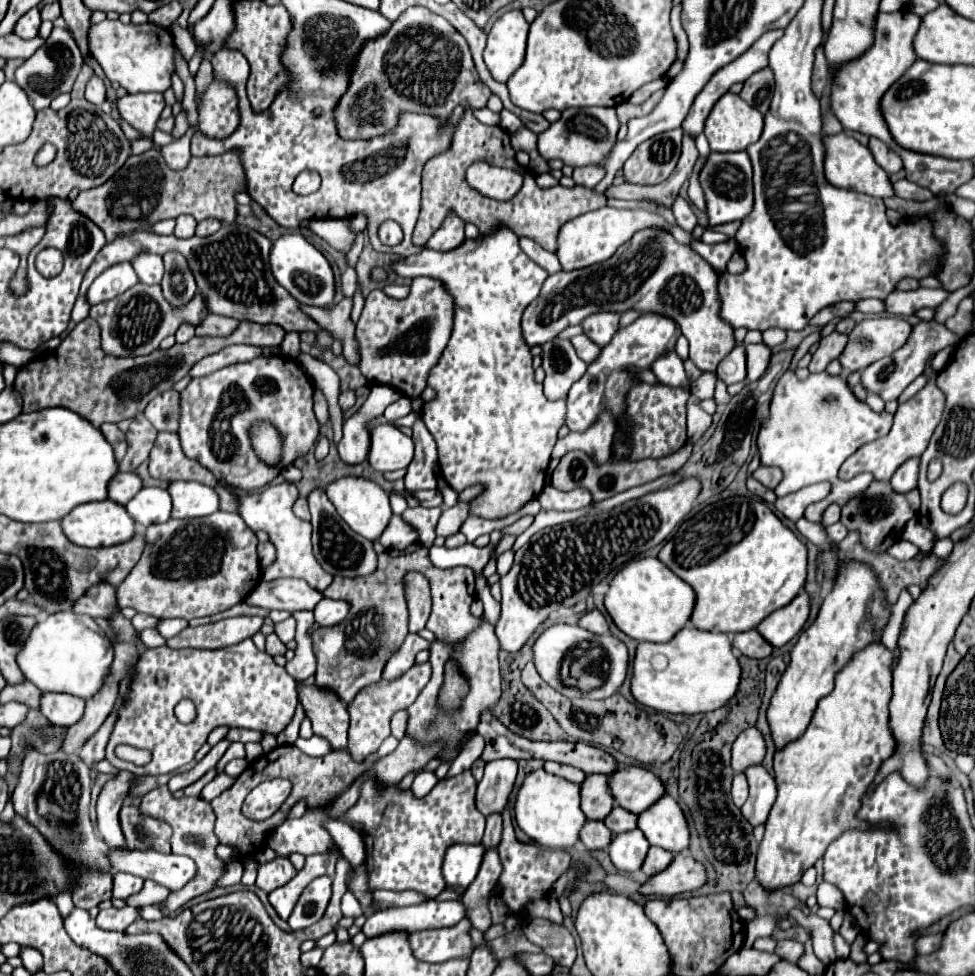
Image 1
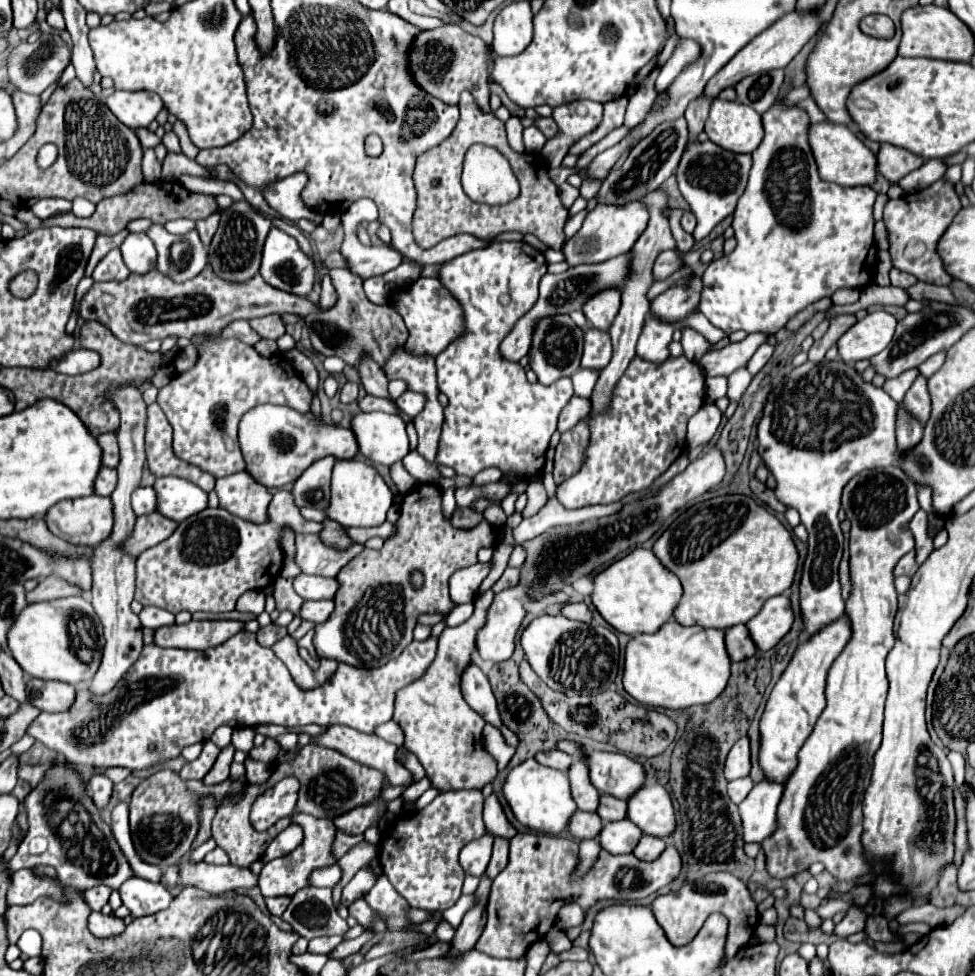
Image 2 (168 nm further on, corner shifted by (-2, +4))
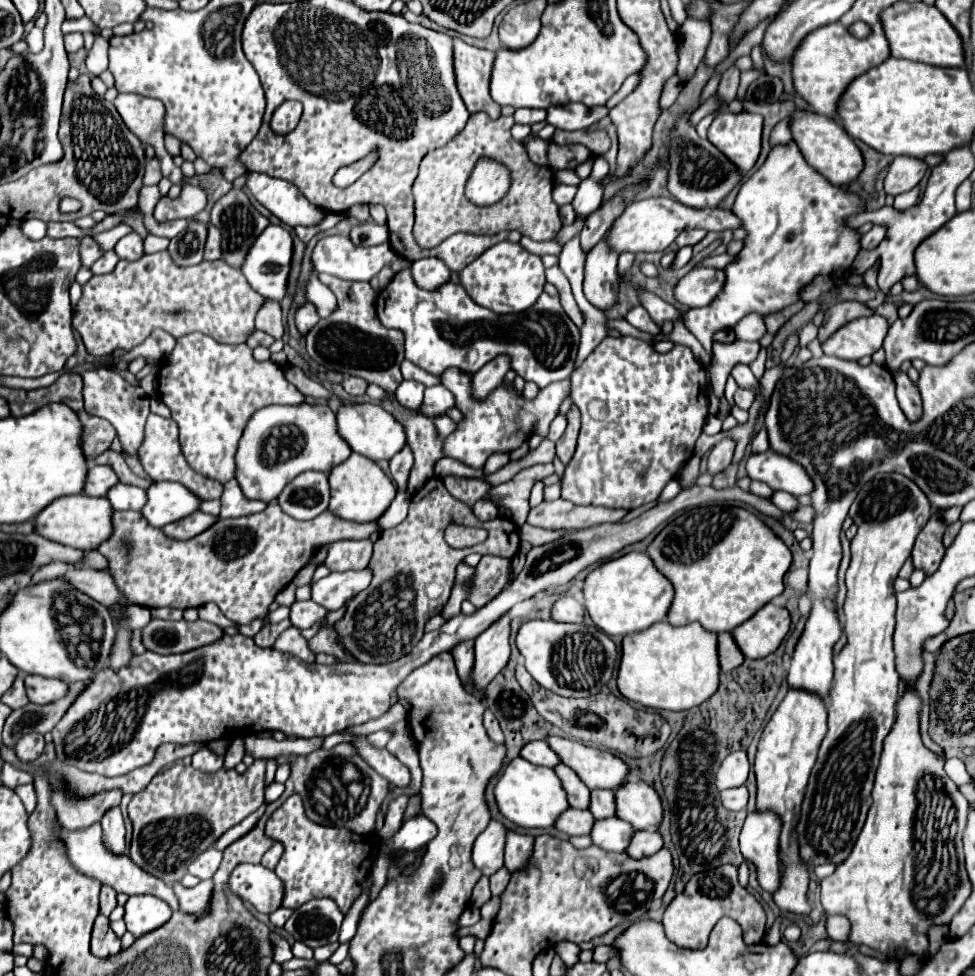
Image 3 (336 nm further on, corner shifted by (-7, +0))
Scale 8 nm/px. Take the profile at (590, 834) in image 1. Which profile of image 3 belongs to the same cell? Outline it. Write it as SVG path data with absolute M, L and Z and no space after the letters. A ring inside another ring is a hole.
M568 808L556 822L556 828L568 836L586 836L592 832L594 816L590 810L576 810Z

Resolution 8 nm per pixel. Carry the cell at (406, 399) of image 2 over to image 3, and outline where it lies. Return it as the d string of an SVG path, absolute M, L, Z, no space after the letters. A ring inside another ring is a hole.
M438 384L438 386L426 388L424 400L422 400L422 406L418 408L418 412L434 418L438 414L444 414L452 406L454 406L454 396L442 384Z

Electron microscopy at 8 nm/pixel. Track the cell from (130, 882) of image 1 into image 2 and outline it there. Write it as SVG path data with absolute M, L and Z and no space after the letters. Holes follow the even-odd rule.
M143 878L127 880L127 884L119 888L119 894L123 906L129 908L133 918L141 918L165 910L173 900L173 896L161 884L151 884L149 880Z

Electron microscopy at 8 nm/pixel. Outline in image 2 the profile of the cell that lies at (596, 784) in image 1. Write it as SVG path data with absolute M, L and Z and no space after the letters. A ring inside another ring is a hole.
M573 760L573 764L567 770L569 776L569 784L571 784L571 796L577 804L577 808L585 810L585 812L595 812L597 804L599 804L599 792L595 790L595 786L591 784L589 776L587 776L587 764L583 764L583 760Z

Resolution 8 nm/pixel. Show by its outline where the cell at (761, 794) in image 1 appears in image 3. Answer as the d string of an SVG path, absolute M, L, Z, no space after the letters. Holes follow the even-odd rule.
M754 810L746 816L740 834L742 856L756 866L760 886L772 894L780 888L780 828L776 812Z

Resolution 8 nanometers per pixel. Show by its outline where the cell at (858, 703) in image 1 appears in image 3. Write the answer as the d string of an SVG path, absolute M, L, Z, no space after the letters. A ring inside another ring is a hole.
M888 472L876 474L868 484L864 484L850 506L850 518L858 524L858 534L852 540L852 562L846 572L846 636L848 644L842 648L838 656L834 656L834 682L828 694L828 734L820 744L818 760L812 768L812 776L806 788L806 796L800 810L800 820L796 824L800 858L810 866L818 864L842 864L846 856L850 856L858 834L866 820L866 808L870 808L874 774L878 768L882 740L892 728L894 722L894 704L898 696L898 674L894 668L894 644L892 634L896 626L896 592L894 580L902 568L902 564L910 558L914 540L918 532L926 526L930 518L932 506L924 492L906 476Z

